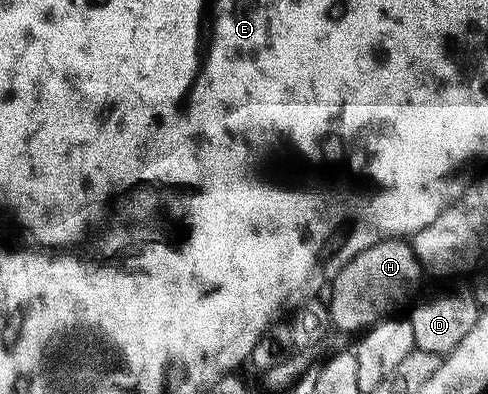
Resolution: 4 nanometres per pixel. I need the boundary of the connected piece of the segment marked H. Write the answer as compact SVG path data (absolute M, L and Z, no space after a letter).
M388 238L371 248L363 248L331 280L327 301L331 320L336 329L363 332L376 326L421 282L423 267L415 256L412 245L405 238Z

